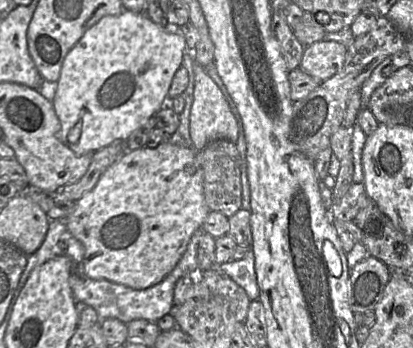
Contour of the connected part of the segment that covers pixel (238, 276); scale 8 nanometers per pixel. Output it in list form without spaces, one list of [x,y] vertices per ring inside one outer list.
[[[252,247],[249,248],[247,255],[243,259],[237,261],[231,260],[221,265],[214,265],[214,269],[210,270],[222,272],[230,279],[232,279],[235,283],[237,283],[245,290],[251,301],[259,299],[259,287],[257,284],[257,278],[255,273],[255,256]]]

